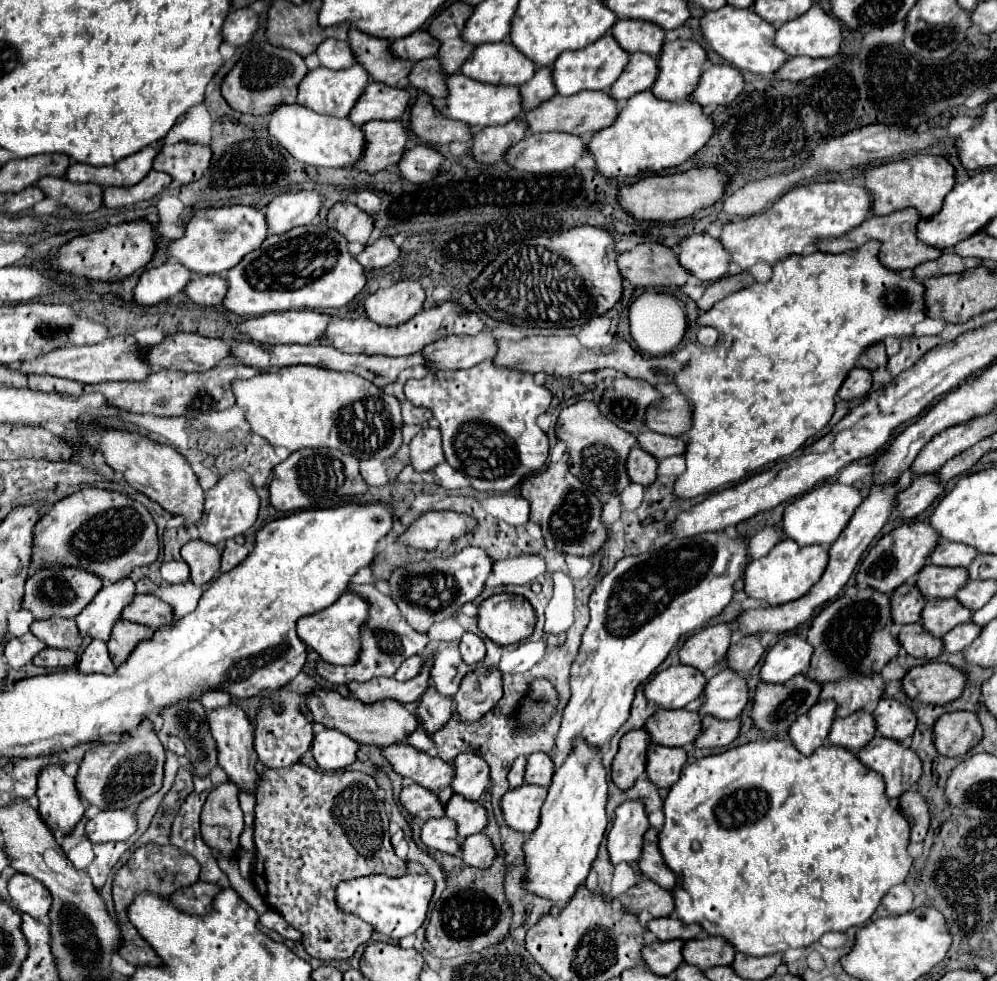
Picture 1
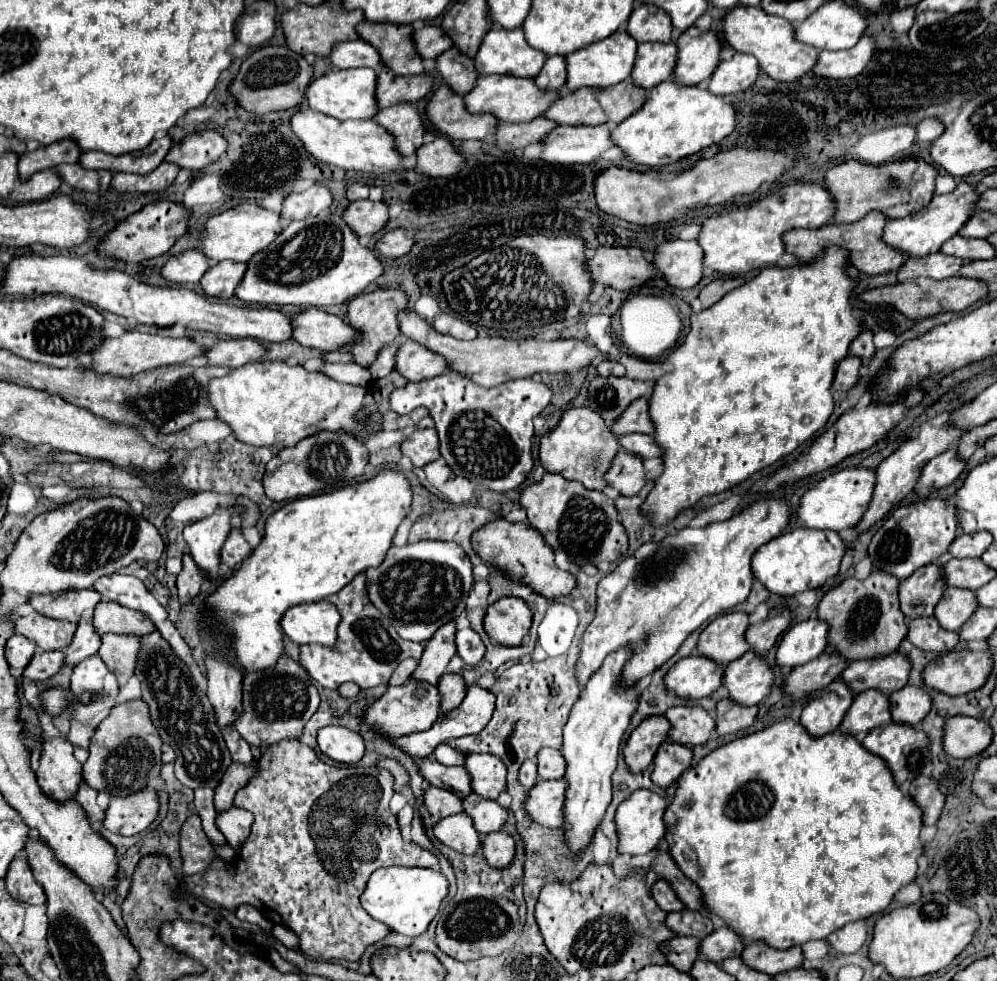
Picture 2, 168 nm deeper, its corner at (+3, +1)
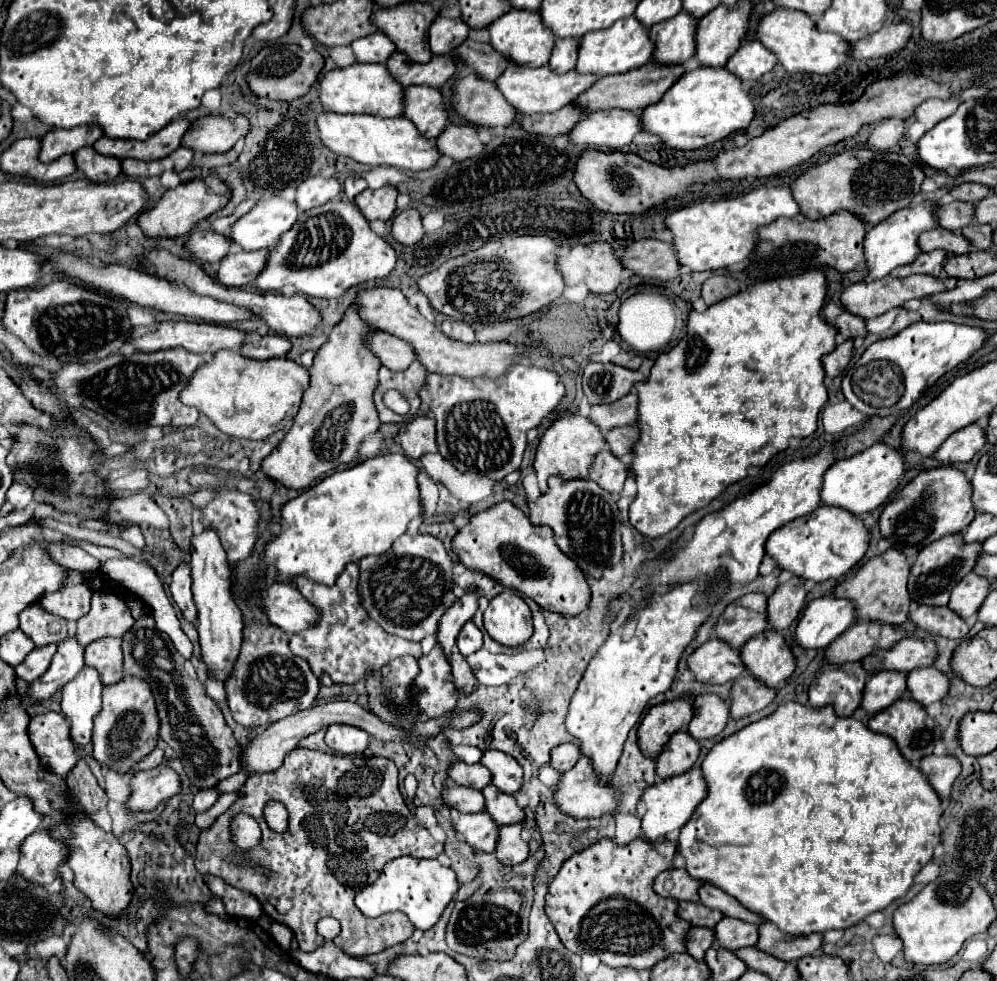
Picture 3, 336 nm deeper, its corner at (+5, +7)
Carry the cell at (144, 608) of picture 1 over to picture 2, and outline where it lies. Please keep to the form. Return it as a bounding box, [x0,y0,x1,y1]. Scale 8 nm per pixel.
[93,602,155,636]

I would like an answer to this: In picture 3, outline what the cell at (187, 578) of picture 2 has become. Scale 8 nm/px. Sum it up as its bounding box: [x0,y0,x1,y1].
[169,562,197,622]

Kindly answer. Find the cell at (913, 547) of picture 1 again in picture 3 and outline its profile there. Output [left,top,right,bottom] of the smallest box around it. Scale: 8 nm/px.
[879,466,975,562]

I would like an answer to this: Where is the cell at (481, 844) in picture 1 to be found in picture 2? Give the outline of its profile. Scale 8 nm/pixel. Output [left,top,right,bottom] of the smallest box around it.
[483,832,515,868]

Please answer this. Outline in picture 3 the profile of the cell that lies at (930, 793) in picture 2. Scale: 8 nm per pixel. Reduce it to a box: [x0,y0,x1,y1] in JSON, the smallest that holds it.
[919,756,959,800]

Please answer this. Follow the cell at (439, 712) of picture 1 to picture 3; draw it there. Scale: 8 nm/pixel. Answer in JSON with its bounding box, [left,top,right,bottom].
[449,648,475,694]

